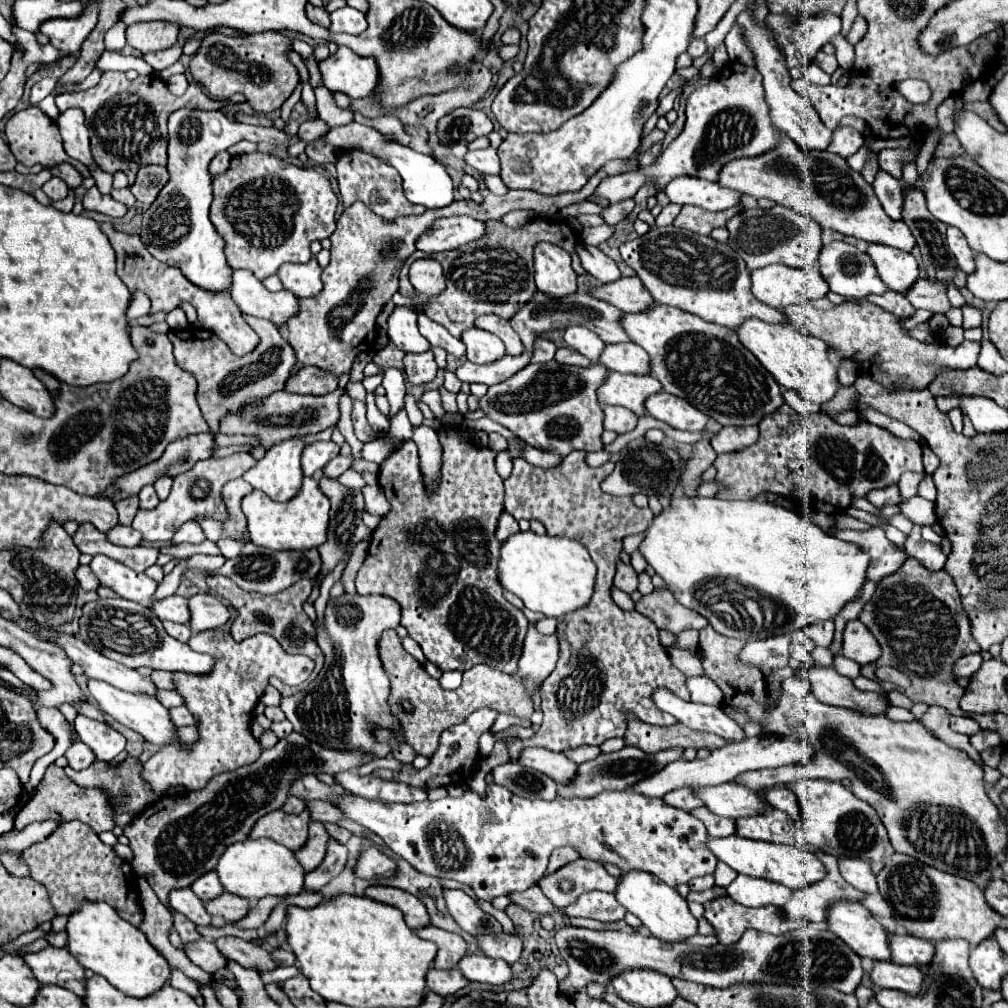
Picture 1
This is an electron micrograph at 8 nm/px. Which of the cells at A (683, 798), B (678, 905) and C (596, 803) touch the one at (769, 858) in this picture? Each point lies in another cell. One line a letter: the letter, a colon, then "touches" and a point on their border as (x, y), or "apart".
A: apart
B: apart
C: touches (711, 850)

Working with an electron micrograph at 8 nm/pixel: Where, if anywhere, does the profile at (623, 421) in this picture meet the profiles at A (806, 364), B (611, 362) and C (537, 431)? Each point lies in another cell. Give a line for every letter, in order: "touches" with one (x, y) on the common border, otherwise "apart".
A: apart
B: apart
C: touches (603, 418)

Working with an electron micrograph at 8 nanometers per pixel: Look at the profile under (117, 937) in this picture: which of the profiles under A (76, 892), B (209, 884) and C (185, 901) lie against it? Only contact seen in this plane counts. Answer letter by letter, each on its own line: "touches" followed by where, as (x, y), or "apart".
A: touches (111, 908)
B: apart
C: apart

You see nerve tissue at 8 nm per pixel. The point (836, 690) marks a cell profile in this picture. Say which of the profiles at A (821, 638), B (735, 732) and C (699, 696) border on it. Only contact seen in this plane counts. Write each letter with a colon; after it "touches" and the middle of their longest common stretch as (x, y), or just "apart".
A: apart
B: apart
C: apart

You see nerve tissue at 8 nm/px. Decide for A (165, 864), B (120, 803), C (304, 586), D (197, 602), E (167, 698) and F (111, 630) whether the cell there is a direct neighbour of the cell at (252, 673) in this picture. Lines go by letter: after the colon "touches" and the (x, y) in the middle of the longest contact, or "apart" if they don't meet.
A: touches (228, 772)
B: touches (147, 783)
C: touches (281, 648)
D: touches (207, 629)
E: touches (180, 696)
F: touches (202, 653)

